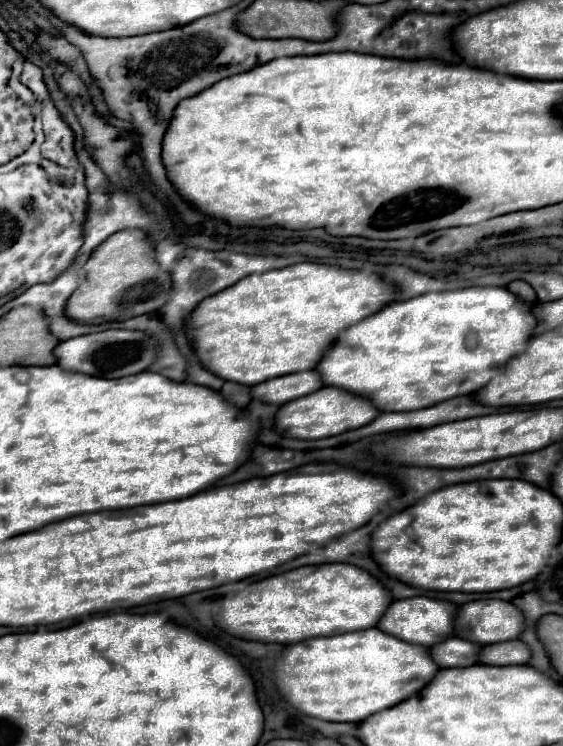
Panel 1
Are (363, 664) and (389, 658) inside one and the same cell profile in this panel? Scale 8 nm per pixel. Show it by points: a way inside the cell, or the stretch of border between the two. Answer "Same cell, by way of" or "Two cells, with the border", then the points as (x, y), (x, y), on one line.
Same cell, by way of (376, 659)

